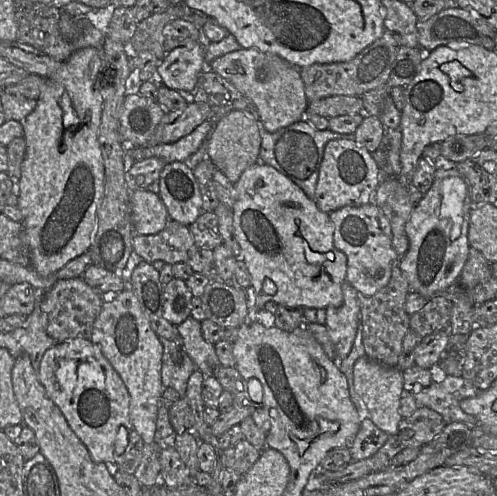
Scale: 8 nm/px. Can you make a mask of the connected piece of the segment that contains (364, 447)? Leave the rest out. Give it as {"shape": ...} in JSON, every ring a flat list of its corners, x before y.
{"shape":[[369,418,363,419,360,429,350,444,351,462,374,455,387,441,389,435,380,430]]}

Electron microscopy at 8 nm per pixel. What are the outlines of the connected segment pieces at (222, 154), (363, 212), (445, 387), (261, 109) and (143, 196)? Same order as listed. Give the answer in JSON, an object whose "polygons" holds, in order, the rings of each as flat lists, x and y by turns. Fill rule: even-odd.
{"polygons":[[[231,110,224,115,214,126,207,140,207,155,214,165,235,184,241,174,250,166,260,162,261,147,259,122,245,111]],[[373,202,362,206,346,206,331,212,329,216,335,227,334,245,347,257,346,281,360,295,376,294,389,283,397,258,388,219]],[[435,374,433,382,412,395,419,406,438,412,446,422,462,422,470,426,478,424,477,419,460,408,460,402,477,396,481,392,471,381,462,376]],[[239,49,215,58,210,70,232,83,244,97,256,106,261,124,268,132,305,119,308,100,297,67,282,57,258,49]],[[149,190,131,192,130,212,134,233,152,235,162,231,170,218,159,195]]]}

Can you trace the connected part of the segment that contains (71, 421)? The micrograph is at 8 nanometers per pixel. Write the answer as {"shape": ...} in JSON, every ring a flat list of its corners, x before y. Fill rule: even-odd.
{"shape":[[77,337,47,349,37,372,48,397,64,415,68,425,87,448,91,459,105,463,114,476,118,470,114,440,119,426,134,429,129,416,130,395,100,347,90,339]]}

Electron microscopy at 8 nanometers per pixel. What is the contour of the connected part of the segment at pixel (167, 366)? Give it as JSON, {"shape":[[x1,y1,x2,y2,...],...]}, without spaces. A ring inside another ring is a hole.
{"shape":[[158,337,163,345,162,385,174,388,180,398,186,397,188,379,197,369,196,365,184,349,175,343]]}

